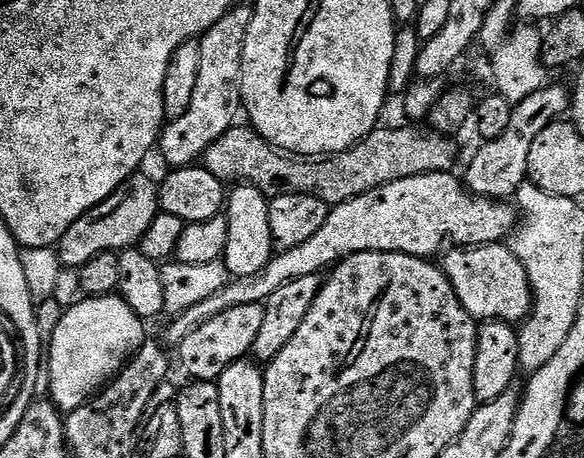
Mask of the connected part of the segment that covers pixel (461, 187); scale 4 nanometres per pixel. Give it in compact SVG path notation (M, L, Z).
M450 172L420 174L416 178L400 178L400 182L388 182L388 186L368 190L368 194L360 194L360 198L352 198L346 204L333 205L328 219L324 221L324 226L320 226L317 234L312 234L308 242L296 246L293 250L284 250L275 254L260 274L252 278L231 279L210 298L205 298L190 309L175 315L166 328L167 341L165 340L165 343L177 346L188 338L188 334L192 334L192 330L196 330L196 326L204 326L208 318L216 318L218 314L224 314L224 310L234 306L265 305L266 300L272 294L276 294L276 290L280 290L280 286L288 286L288 282L296 282L296 278L308 278L325 273L339 260L357 252L399 252L409 256L434 258L434 255L437 257L447 246L479 248L482 244L501 244L513 233L520 220L519 213L513 207L510 209L510 206L505 200L489 200L483 196L474 195L459 177L457 180Z

